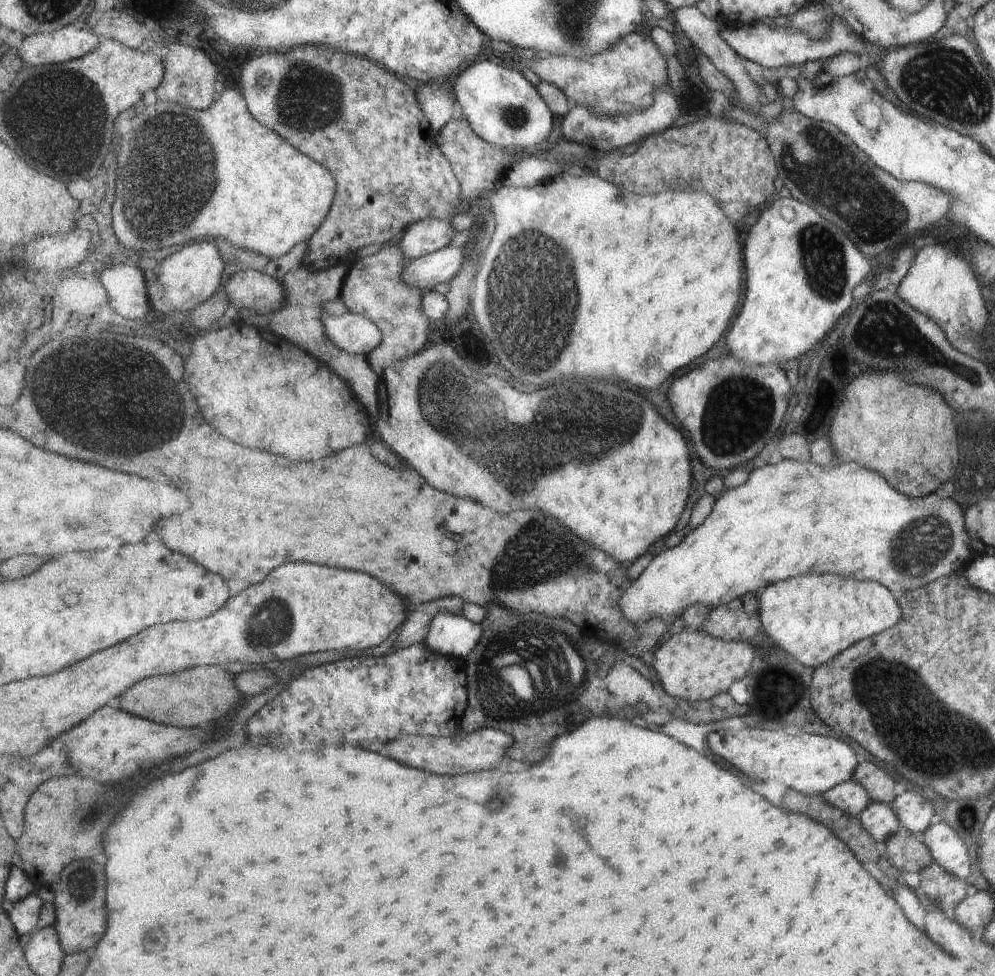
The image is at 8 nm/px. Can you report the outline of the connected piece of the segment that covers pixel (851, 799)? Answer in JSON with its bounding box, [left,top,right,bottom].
[821,779,870,817]

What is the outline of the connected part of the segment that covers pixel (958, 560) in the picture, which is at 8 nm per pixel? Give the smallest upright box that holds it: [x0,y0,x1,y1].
[620,460,973,629]

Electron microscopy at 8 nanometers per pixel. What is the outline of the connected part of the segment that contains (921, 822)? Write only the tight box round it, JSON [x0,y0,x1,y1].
[888,790,934,836]

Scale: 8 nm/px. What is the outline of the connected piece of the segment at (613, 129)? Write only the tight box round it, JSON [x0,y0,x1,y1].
[561,83,697,152]

